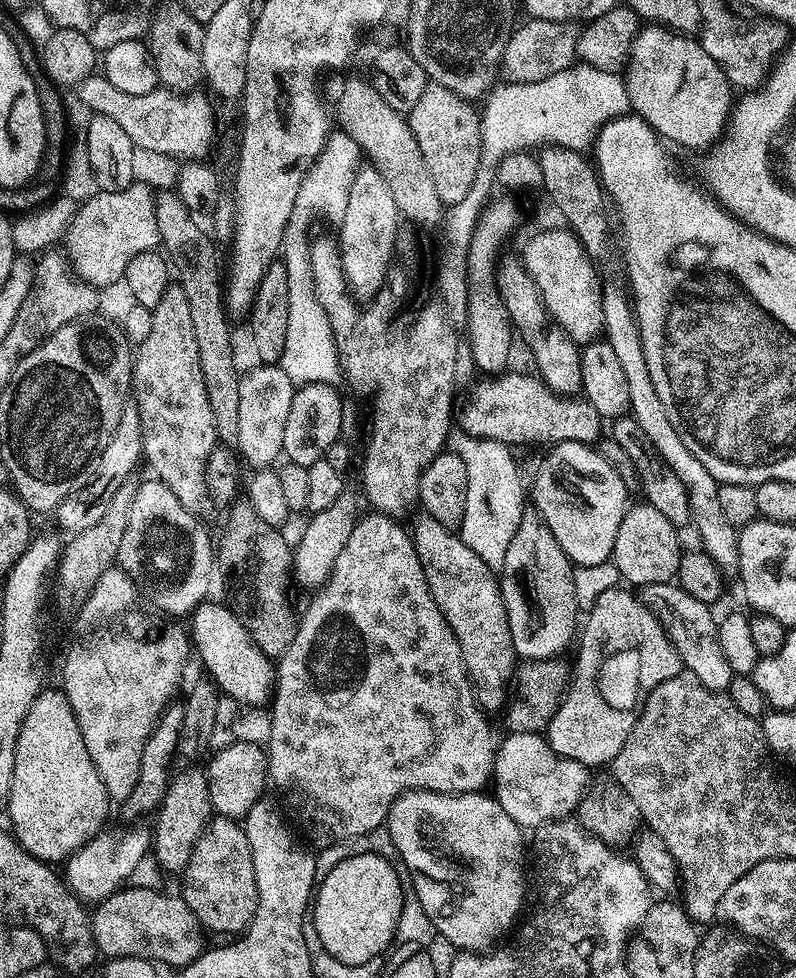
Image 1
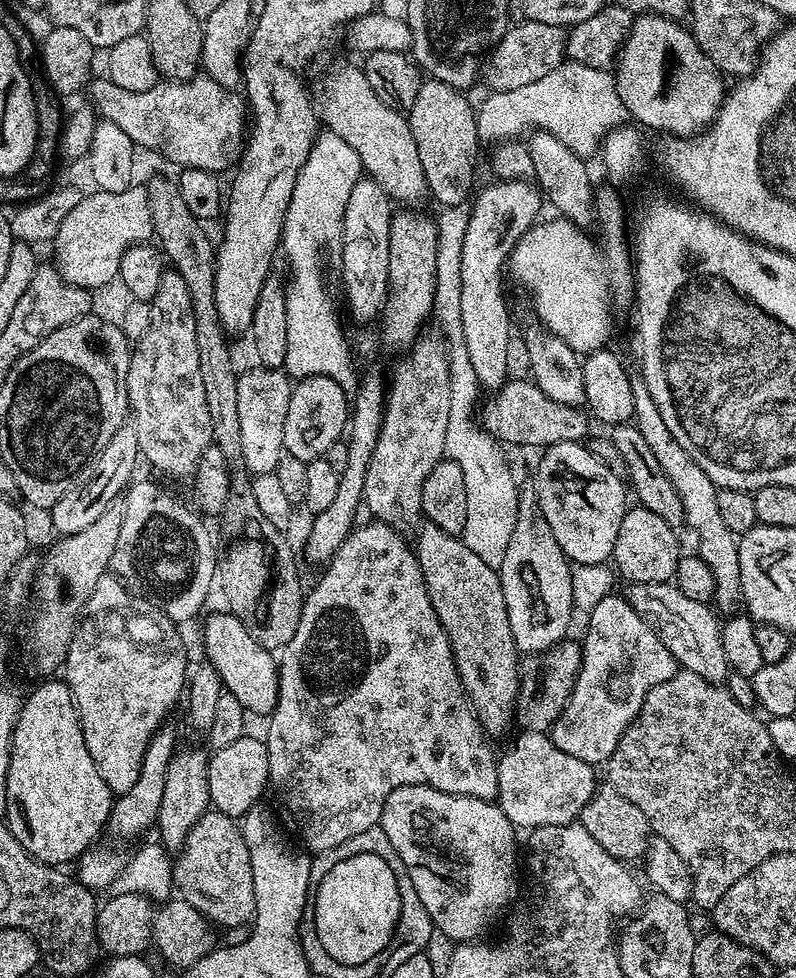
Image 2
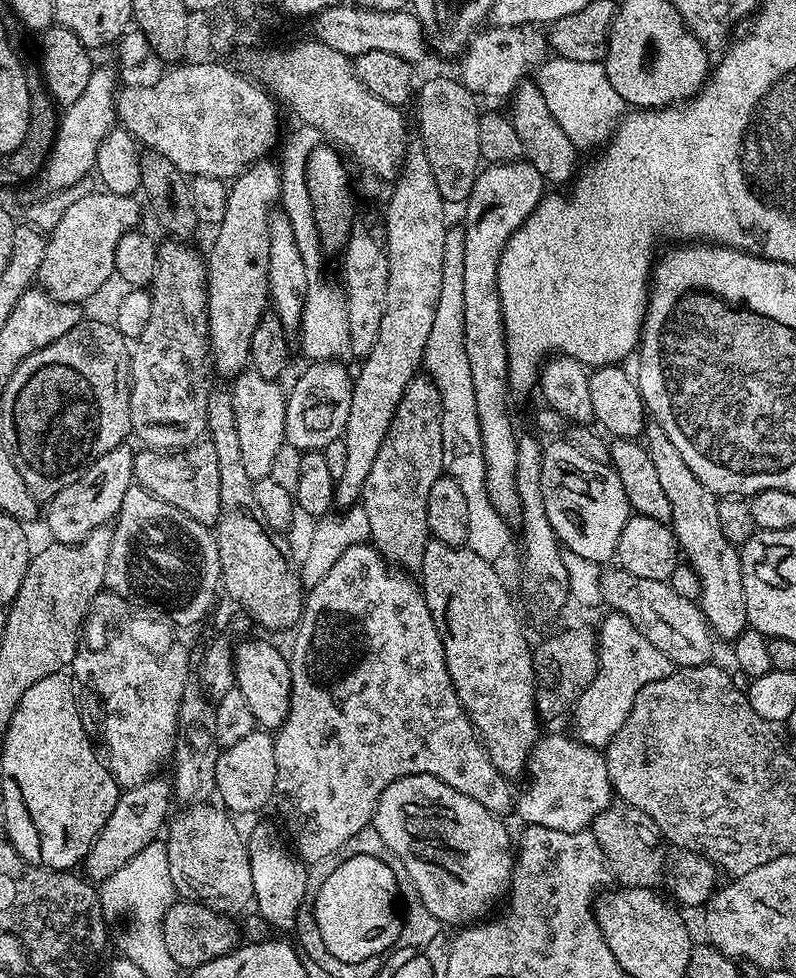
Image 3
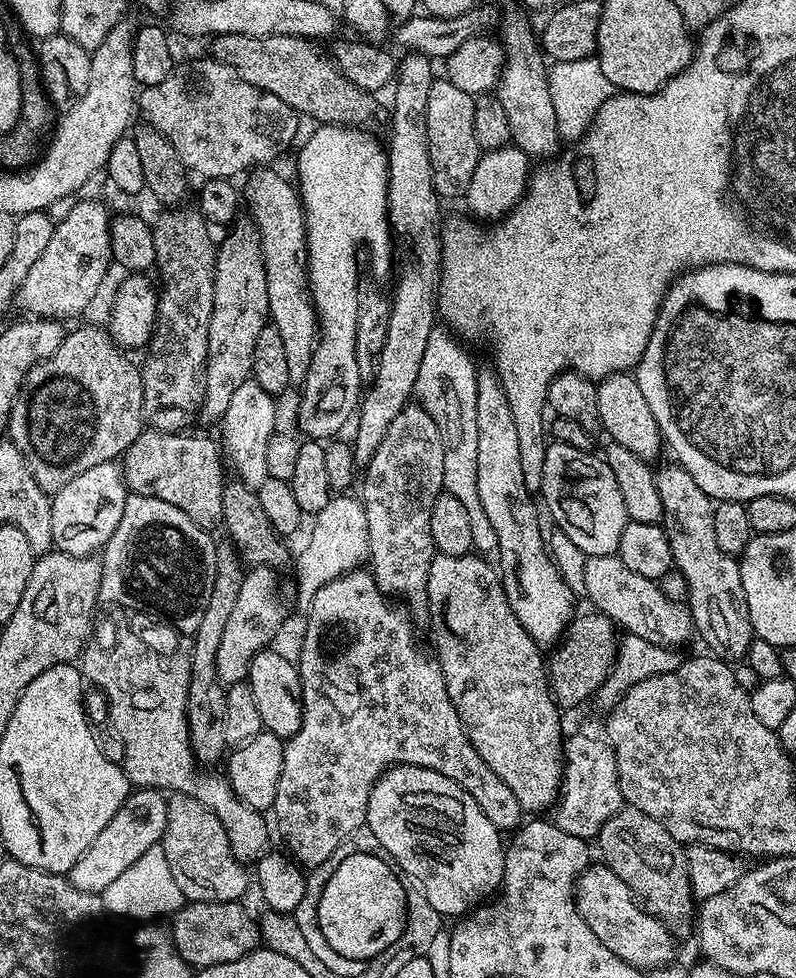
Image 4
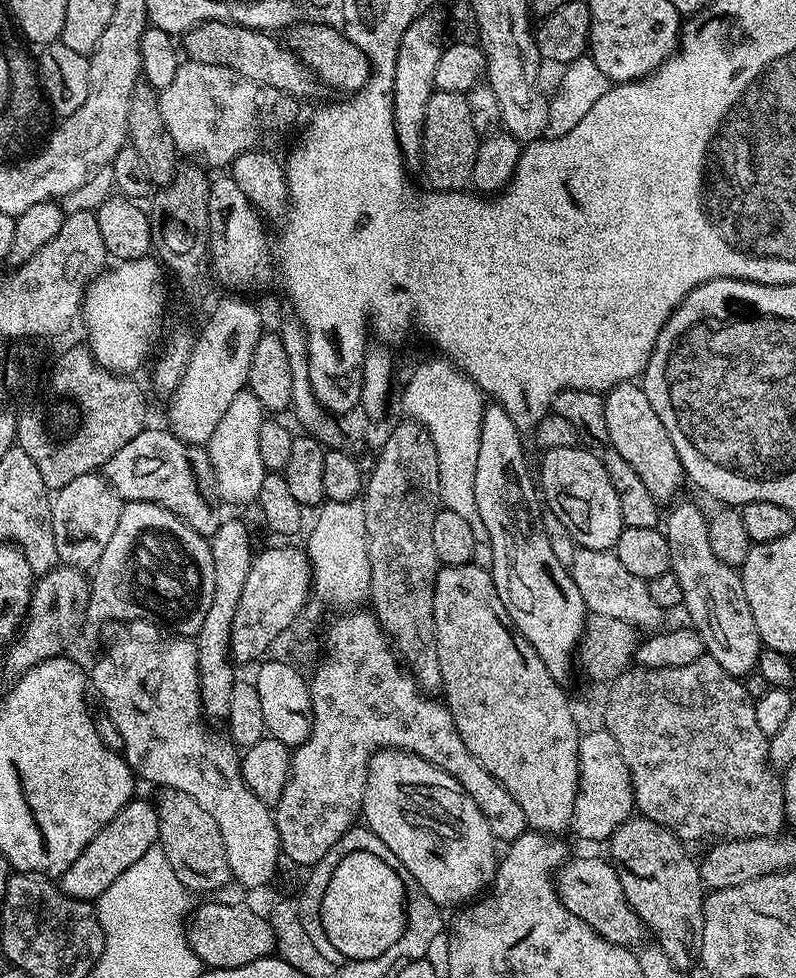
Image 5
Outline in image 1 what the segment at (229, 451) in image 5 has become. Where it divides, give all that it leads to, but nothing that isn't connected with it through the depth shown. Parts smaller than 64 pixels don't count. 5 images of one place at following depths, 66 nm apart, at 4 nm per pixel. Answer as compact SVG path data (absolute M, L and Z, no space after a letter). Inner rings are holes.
M260 362L255 366L257 368L250 369L248 373L245 371L240 377L240 385L238 386L238 438L235 447L238 449L239 455L247 463L249 460L252 466L272 466L277 463L276 459L281 459L284 450L286 426L290 418L290 402L294 398L296 388L290 382L290 378L286 378L286 370L282 370L279 364Z

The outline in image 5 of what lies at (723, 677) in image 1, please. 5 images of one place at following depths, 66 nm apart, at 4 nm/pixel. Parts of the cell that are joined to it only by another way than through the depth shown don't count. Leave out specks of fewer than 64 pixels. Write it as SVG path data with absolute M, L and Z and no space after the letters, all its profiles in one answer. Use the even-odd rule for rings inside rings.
M589 548L577 549L570 565L570 571L576 586L580 589L582 600L591 614L611 616L630 623L638 630L657 631L663 624L664 610L651 598L648 583L630 573L630 570L618 561L613 551L596 551Z

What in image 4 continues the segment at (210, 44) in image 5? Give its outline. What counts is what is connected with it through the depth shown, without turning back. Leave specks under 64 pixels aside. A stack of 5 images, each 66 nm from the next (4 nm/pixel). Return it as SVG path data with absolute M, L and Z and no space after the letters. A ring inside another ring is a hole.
M222 34L211 41L211 59L222 62L234 70L250 86L258 86L277 98L282 98L301 117L321 124L364 126L376 112L373 93L354 86L340 73L335 60L319 52L313 41L303 36L267 36L250 38L246 34Z

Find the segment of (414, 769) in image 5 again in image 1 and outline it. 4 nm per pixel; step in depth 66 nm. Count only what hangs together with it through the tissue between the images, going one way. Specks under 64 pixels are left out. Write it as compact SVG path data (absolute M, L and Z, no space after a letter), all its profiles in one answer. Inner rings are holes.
M403 792L388 810L386 827L397 848L399 863L411 872L414 890L437 933L448 938L453 946L464 954L484 954L495 949L499 945L496 943L511 930L512 923L514 923L514 928L517 923L516 915L519 914L520 907L524 904L524 848L526 852L525 833L520 825L514 822L514 818L510 818L510 814L506 814L506 810L502 810L500 801L484 792L457 792L455 794L450 792Z

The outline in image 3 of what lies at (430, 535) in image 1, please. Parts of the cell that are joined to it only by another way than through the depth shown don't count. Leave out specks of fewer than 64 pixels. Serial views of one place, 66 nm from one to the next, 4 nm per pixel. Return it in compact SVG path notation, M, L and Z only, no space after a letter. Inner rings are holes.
M429 539L418 572L419 575L424 575L422 587L426 606L430 606L434 626L438 626L446 654L446 670L450 670L458 702L462 702L470 722L476 727L476 734L487 750L490 762L494 762L503 776L523 777L532 748L542 735L542 720L536 711L534 648L532 644L528 645L528 640L524 637L520 616L512 605L512 596L508 593L503 578L492 568L495 568L493 561L474 554L467 546L455 548Z

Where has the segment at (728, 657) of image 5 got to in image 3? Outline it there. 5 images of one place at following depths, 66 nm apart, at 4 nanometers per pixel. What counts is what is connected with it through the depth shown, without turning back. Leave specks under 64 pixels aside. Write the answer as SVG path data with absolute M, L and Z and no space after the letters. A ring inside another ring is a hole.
M649 423L644 429L643 439L654 462L654 471L658 474L662 490L666 490L666 498L670 498L670 527L676 536L676 543L680 545L687 564L700 579L699 608L708 620L713 637L728 640L727 642L735 641L748 627L746 594L742 590L742 566L737 545L729 542L726 534L722 534L722 526L718 522L718 497L706 490L698 478L694 478L694 470L686 466L682 454L678 454L674 442L666 438L666 430L662 430L660 424Z

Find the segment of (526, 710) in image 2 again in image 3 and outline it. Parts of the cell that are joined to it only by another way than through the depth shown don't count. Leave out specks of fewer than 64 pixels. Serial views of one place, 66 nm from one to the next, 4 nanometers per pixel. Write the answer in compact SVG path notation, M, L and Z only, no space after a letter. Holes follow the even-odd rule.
M572 626L548 637L533 651L536 678L536 711L543 721L564 717L597 673L597 631L588 626Z

